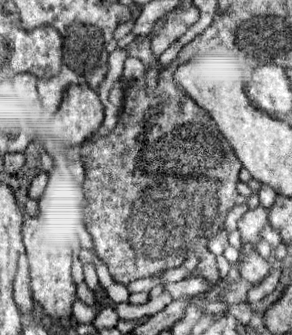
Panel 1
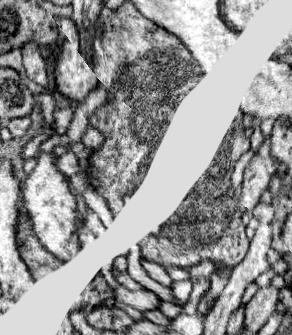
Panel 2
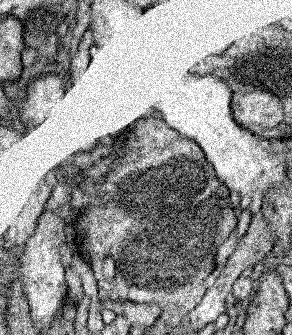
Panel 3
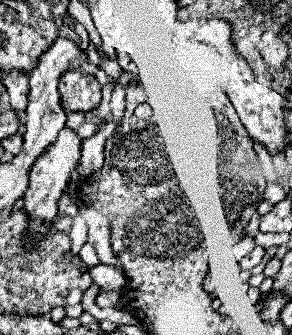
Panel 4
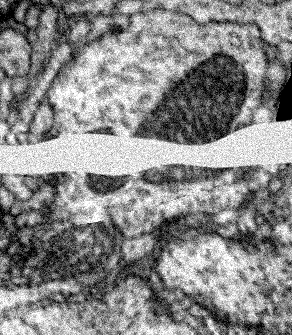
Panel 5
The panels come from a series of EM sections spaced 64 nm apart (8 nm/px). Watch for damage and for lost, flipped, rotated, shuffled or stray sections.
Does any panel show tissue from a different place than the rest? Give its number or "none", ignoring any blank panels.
5

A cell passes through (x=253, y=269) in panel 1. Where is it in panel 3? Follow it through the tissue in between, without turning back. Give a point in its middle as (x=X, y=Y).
(x=243, y=288)

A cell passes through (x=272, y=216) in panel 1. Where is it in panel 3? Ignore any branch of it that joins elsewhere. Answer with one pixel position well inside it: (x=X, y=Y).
(x=283, y=211)

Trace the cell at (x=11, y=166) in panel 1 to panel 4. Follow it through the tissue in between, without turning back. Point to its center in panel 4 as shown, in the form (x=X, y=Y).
(x=13, y=145)

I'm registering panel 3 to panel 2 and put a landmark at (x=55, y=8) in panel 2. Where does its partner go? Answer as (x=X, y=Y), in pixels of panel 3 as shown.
(x=38, y=65)

